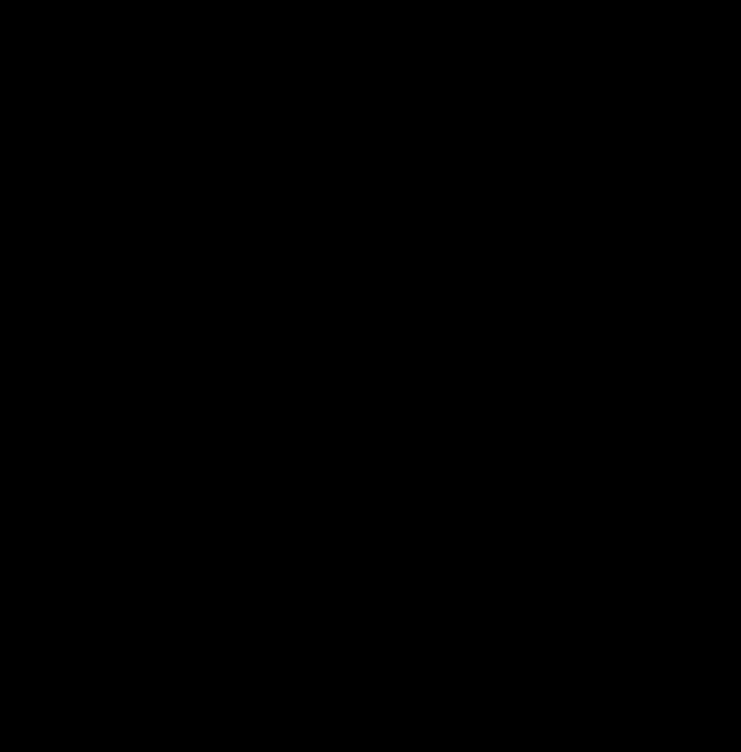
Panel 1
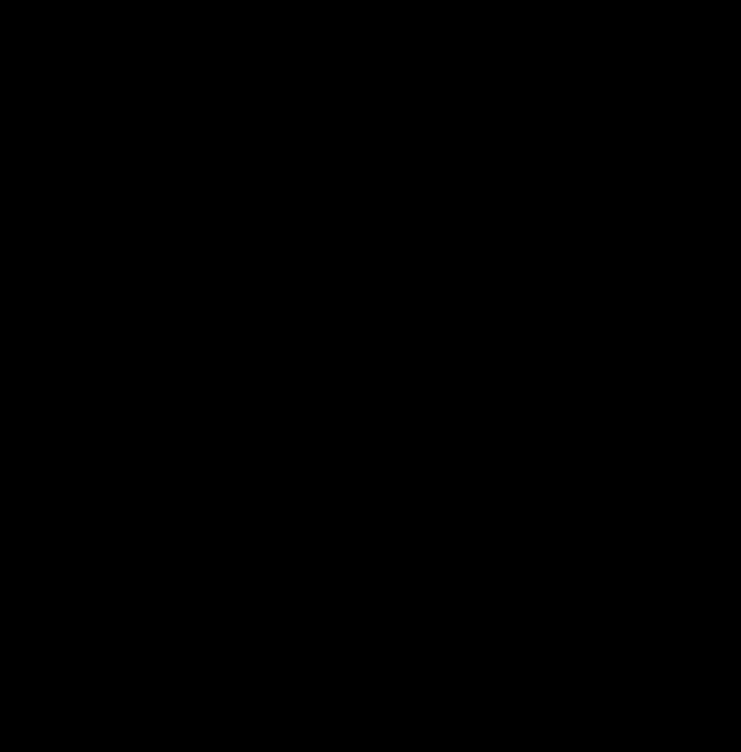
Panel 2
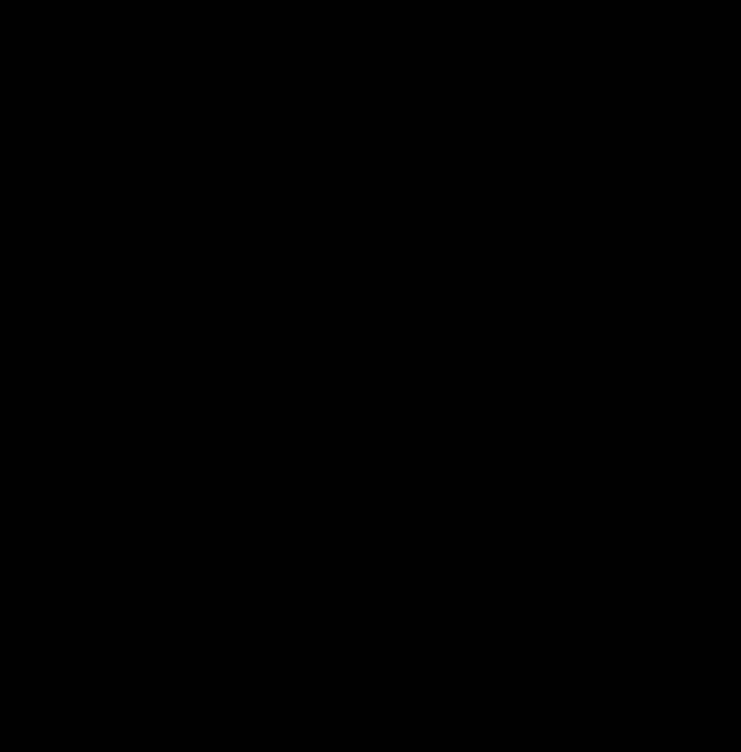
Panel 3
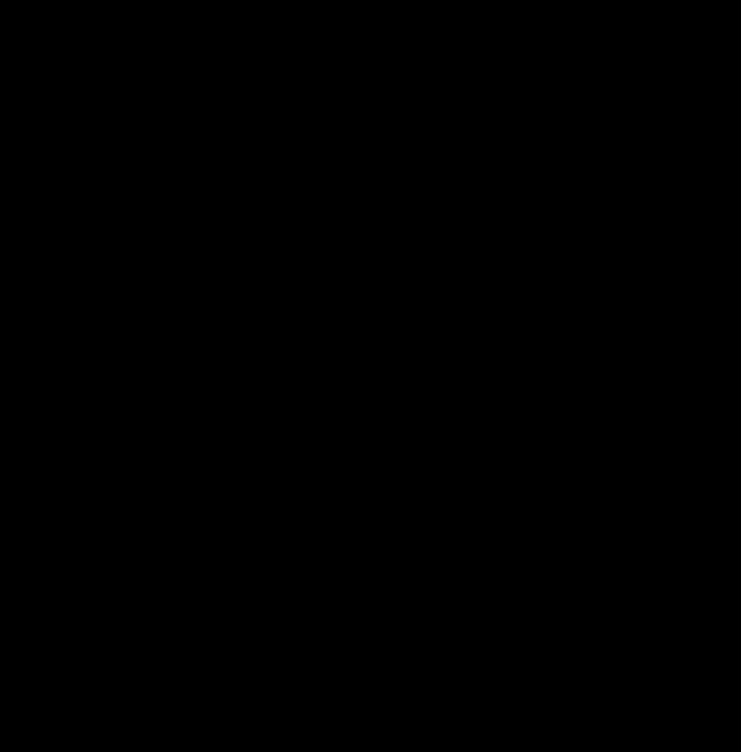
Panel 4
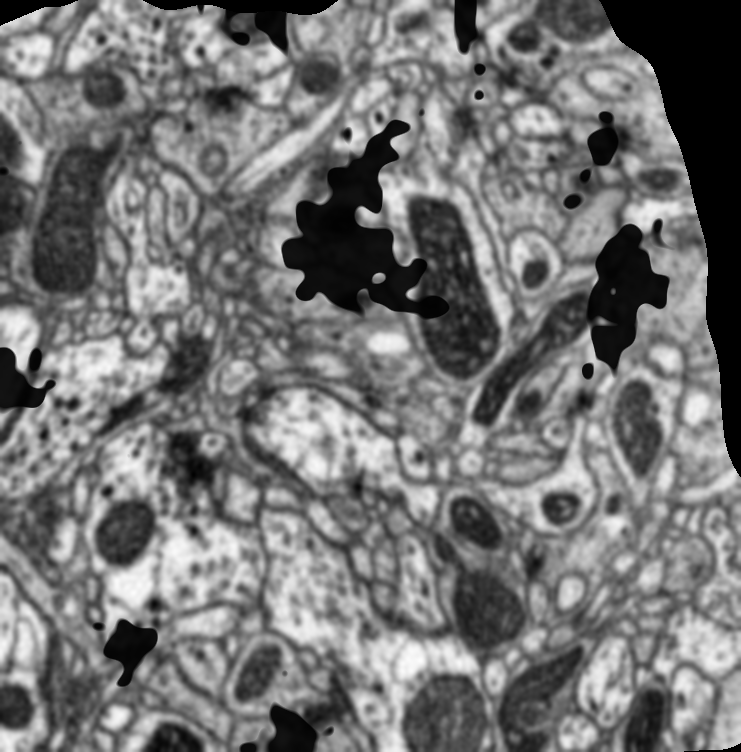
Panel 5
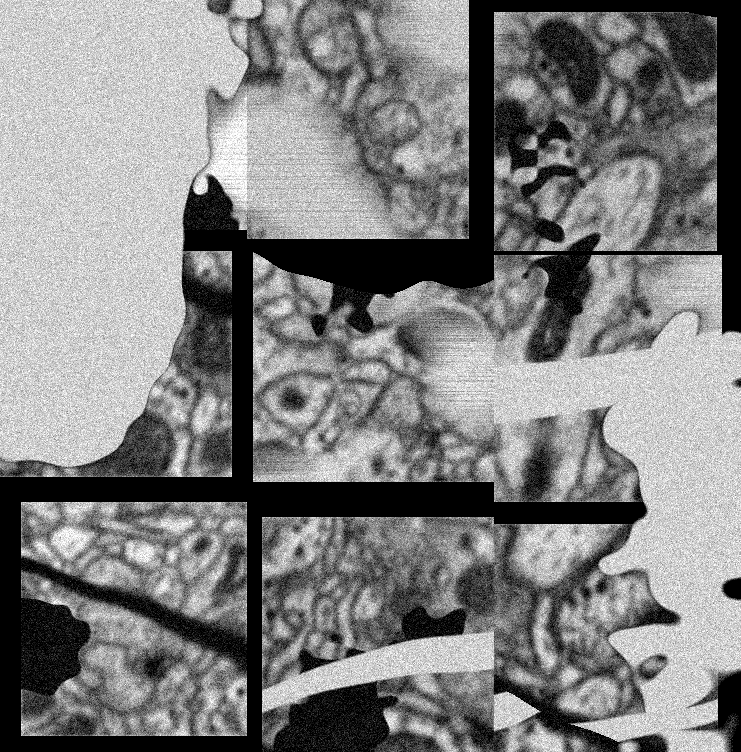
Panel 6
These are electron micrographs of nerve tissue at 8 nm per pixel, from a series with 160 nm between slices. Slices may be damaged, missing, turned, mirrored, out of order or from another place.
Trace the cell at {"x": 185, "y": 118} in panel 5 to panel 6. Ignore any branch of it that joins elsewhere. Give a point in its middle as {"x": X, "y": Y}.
{"x": 457, "y": 121}

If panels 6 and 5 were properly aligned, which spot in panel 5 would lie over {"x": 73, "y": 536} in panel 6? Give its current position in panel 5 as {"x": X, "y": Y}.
{"x": 484, "y": 450}

